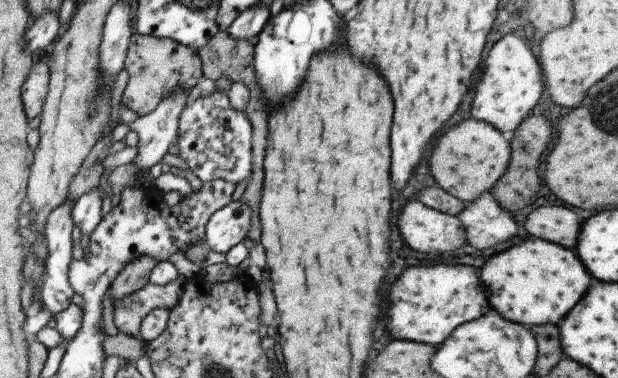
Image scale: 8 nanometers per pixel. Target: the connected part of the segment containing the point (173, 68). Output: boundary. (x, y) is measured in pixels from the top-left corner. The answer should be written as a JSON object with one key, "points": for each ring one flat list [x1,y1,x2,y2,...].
{"points":[[133,34,125,62,125,70,129,75,128,85,122,94,122,104,133,110,137,116,151,113,159,106,161,100,169,94,175,94,177,86,190,90,197,84,202,75,202,59,196,50,183,46,171,39]]}

